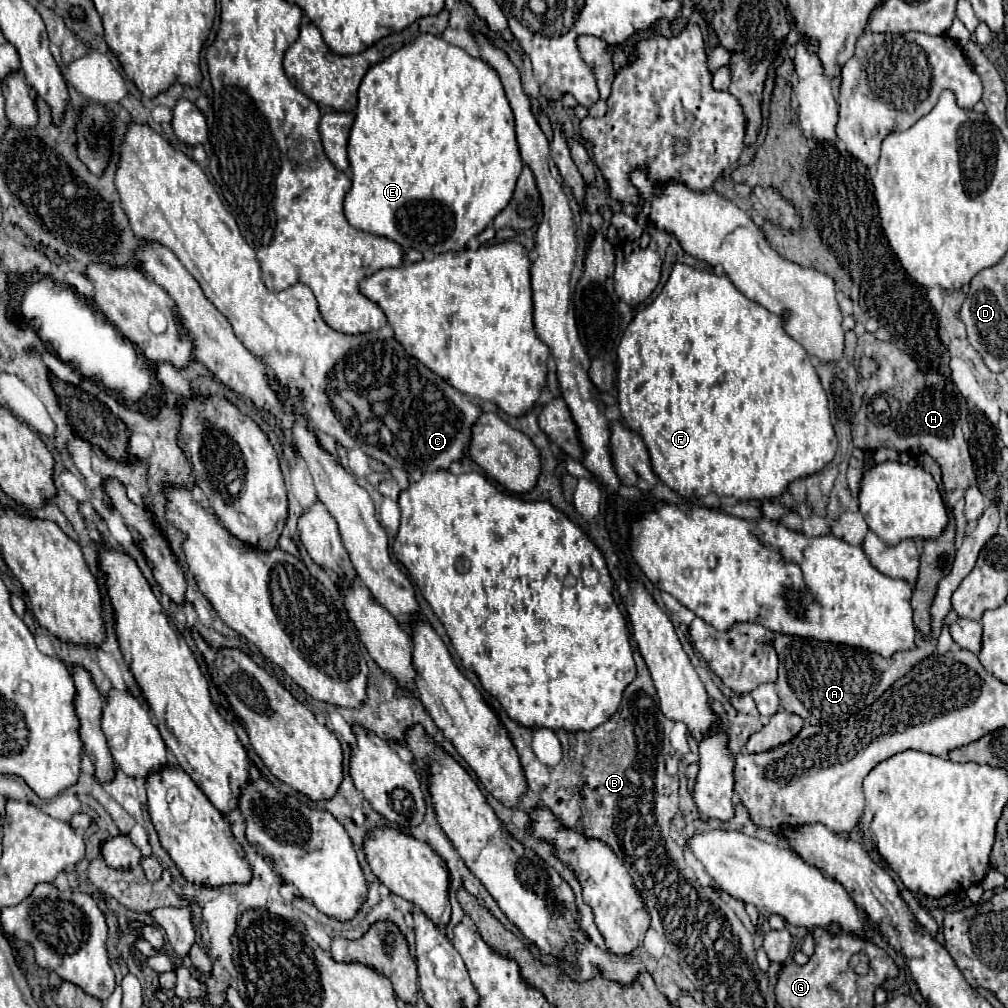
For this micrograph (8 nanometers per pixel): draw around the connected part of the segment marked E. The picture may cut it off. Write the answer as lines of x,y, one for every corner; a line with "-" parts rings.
419,35
415,41
403,45
391,57
379,61
377,65
373,65
367,71
367,75
363,77
361,87
359,87
357,115
355,115
355,123
353,123
353,129
349,135
349,163
353,169
353,177
351,177
353,185
351,185
349,193
345,195
345,203
343,203
347,221
361,231
387,237
387,239
399,243
403,249
417,249
423,255
463,251
467,241
471,237
477,237
495,219
495,215
501,213
501,209
505,209
505,205
509,203
509,199
513,195
517,177
523,169
517,139
515,139
513,113
511,113
509,101
505,97
505,91
503,91
503,85
501,85
497,73
485,61
471,57
461,47
455,47
435,35

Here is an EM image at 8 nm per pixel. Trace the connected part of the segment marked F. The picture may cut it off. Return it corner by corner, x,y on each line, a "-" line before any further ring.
675,263
671,277
665,283
663,291
657,295
657,299
645,309
641,309
633,317
629,327
625,329
623,339
617,347
617,363
619,363
619,397
617,399
619,399
619,409
625,419
625,425
637,431
639,437
643,439
657,477
681,497
701,499
713,491
719,497
735,497
737,501
751,501
751,499
773,501
773,499
779,499
793,481
819,473
835,457
837,439
835,439
831,417
829,417
827,395
821,387
817,371
811,365
805,349
783,331
781,317
769,313
765,307
757,305
755,301
749,301
743,293
735,289
735,285
725,275
719,277
709,271
697,271
689,265

